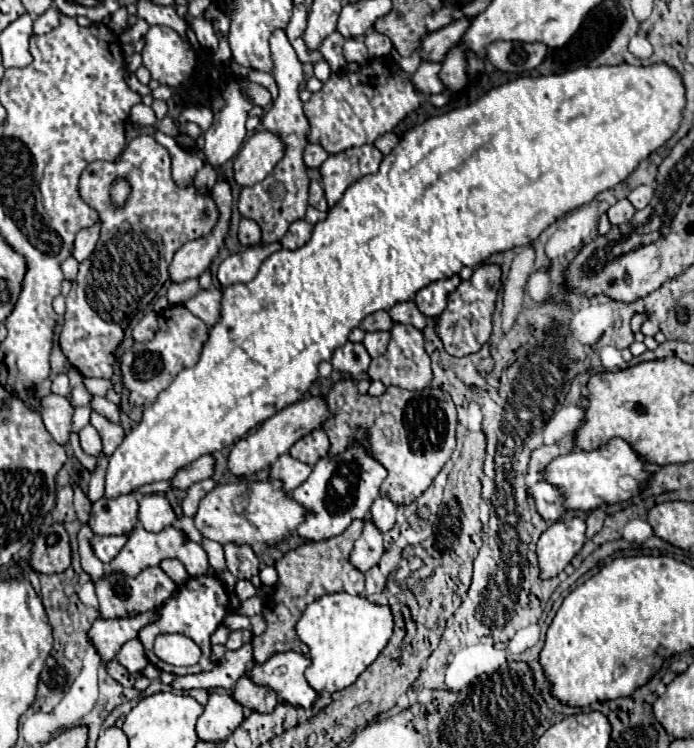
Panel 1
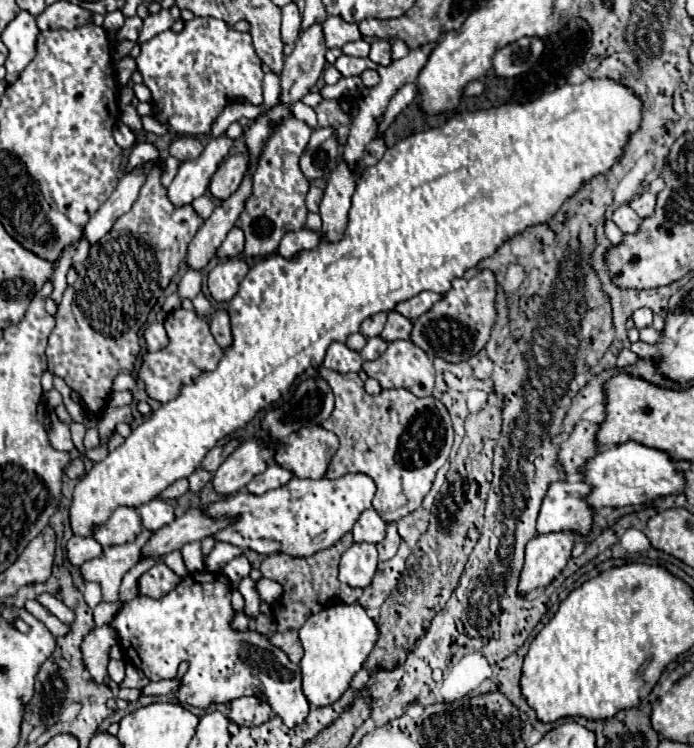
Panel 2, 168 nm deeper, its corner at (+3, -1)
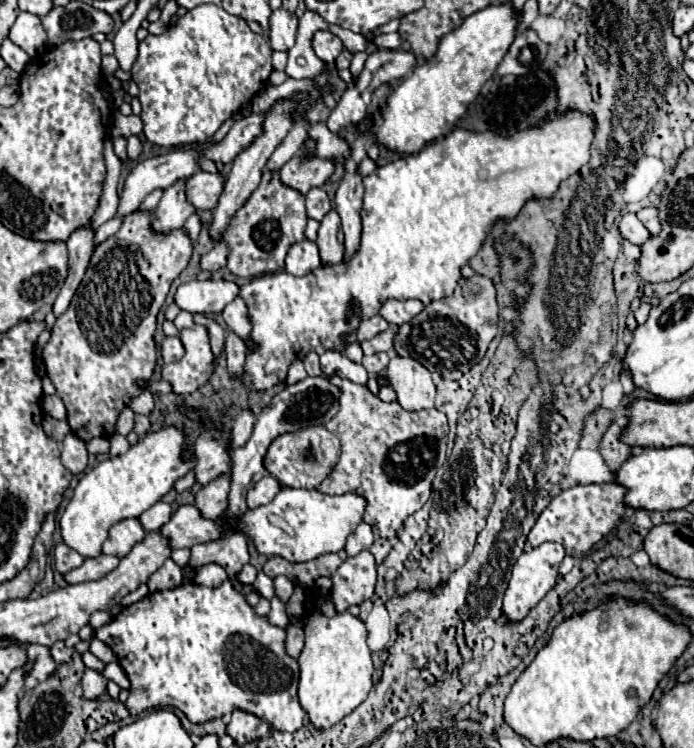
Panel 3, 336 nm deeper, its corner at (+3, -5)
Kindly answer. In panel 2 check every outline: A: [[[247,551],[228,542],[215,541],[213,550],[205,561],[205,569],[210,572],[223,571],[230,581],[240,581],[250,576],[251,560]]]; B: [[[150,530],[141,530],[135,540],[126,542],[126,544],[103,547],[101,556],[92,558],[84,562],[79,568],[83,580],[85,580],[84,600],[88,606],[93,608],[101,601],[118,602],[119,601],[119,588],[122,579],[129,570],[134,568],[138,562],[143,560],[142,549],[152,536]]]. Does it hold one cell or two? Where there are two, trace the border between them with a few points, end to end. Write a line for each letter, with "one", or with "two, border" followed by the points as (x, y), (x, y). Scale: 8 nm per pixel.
A: two, border (246, 554), (232, 559), (223, 570)
B: two, border (85, 581), (93, 580), (99, 585), (103, 600)

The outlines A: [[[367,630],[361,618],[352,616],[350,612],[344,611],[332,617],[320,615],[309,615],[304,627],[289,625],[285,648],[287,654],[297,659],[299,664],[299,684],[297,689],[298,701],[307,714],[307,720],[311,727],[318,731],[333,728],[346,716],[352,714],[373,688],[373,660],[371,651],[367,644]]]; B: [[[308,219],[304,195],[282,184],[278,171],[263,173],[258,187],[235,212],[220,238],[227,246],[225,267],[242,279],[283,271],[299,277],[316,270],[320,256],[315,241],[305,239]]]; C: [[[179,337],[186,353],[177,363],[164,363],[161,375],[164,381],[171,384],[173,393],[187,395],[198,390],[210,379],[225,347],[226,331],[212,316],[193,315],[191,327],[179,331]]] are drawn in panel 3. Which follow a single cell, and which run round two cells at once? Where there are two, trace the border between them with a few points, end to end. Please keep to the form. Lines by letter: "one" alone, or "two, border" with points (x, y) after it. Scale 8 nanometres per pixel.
A: two, border (303, 627), (304, 640), (297, 658)
B: two, border (304, 239), (296, 242), (287, 251), (284, 258), (285, 270)
C: two, border (192, 323), (202, 323), (207, 329), (215, 364)

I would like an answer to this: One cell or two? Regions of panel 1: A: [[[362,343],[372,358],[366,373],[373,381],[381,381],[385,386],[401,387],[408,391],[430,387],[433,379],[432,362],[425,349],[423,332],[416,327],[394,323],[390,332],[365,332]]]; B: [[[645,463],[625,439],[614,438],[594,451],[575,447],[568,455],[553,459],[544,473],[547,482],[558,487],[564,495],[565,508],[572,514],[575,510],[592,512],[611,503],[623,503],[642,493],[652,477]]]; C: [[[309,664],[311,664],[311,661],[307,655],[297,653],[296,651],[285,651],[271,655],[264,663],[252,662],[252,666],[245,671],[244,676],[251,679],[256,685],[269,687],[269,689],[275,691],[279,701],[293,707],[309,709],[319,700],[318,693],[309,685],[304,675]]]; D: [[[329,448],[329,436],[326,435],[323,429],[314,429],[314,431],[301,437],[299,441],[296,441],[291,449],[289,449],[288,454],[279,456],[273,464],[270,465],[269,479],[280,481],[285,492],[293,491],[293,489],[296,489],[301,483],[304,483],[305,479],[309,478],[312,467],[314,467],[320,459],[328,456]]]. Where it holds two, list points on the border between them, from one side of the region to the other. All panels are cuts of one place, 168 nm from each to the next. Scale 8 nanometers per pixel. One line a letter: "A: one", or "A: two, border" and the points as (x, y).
A: two, border (390, 332), (384, 353), (372, 358)
B: one
C: one
D: two, border (287, 454), (304, 462), (311, 468)

